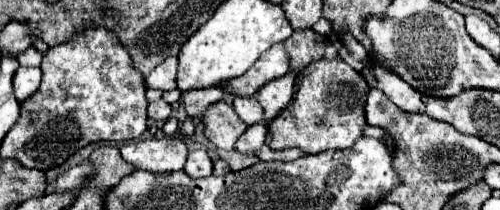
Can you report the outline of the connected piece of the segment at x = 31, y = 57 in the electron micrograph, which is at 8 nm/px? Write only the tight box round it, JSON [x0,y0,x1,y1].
[17,47,42,67]

